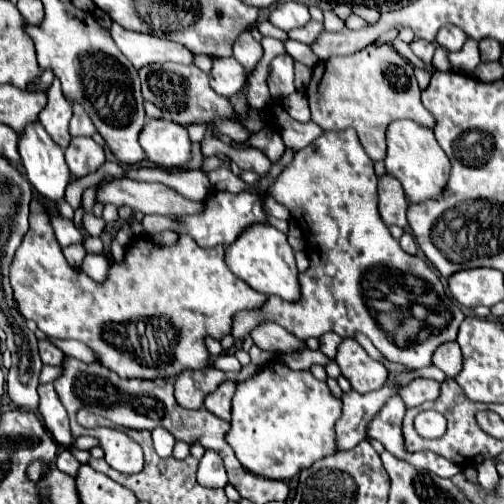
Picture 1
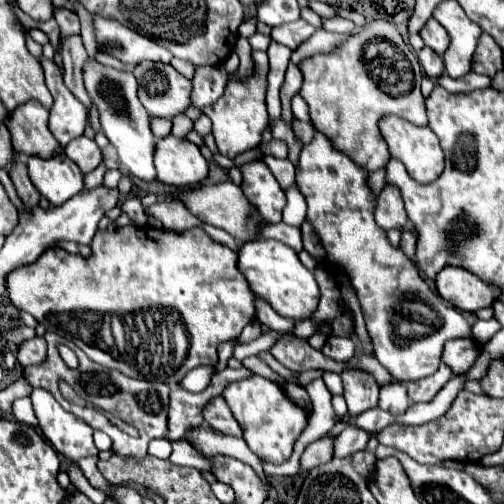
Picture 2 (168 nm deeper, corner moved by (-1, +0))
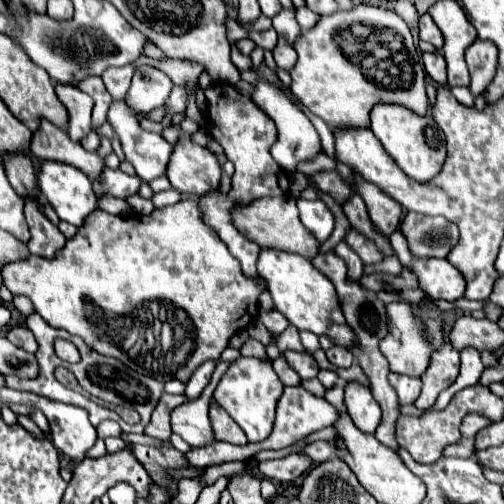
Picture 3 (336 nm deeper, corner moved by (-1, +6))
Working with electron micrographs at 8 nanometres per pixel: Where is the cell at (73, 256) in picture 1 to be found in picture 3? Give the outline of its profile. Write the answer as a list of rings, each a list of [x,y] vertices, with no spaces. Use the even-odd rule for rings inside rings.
[[[34,197],[24,199],[24,217],[28,221],[30,235],[32,235],[28,241],[28,249],[30,253],[40,257],[52,257],[66,243],[66,237],[60,233],[56,225],[52,225],[44,217],[38,205],[40,203]]]

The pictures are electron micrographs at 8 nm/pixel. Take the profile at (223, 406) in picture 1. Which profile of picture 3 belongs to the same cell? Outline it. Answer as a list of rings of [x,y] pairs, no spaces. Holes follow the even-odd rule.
[[[214,401],[210,403],[210,421],[212,421],[212,427],[214,427],[214,433],[216,433],[218,441],[228,441],[228,443],[236,443],[236,445],[246,445],[248,443],[242,429]]]

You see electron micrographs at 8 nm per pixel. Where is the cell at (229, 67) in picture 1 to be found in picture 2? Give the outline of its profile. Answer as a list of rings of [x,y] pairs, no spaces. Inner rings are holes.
[[[222,65],[198,67],[194,71],[194,77],[192,77],[192,93],[190,93],[192,107],[204,109],[204,107],[212,105],[224,93],[226,83],[228,83],[226,71]]]

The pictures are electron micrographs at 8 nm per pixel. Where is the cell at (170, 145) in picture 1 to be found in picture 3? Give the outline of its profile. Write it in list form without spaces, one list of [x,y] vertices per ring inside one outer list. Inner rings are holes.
[[[182,135],[170,155],[166,175],[180,193],[206,195],[220,185],[220,163],[212,151]]]

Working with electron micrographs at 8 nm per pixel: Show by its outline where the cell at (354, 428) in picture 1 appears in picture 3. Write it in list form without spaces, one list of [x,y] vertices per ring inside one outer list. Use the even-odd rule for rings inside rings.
[[[290,453],[282,459],[272,459],[272,461],[262,461],[260,473],[266,479],[276,479],[276,481],[286,481],[292,483],[298,479],[302,473],[306,473],[312,467],[312,459],[304,453]]]

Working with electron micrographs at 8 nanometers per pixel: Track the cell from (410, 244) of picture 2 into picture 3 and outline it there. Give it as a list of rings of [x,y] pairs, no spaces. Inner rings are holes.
[[[408,213],[400,225],[414,257],[446,257],[458,243],[458,227],[444,217],[422,217]]]

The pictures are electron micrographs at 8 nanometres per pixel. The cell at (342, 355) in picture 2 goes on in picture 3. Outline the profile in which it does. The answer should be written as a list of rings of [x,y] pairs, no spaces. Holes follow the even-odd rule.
[[[334,345],[334,347],[330,347],[328,351],[326,351],[326,357],[328,357],[328,361],[332,363],[332,365],[336,365],[336,367],[350,367],[352,365],[352,351],[350,349],[346,349],[346,347],[340,347],[340,345]]]

